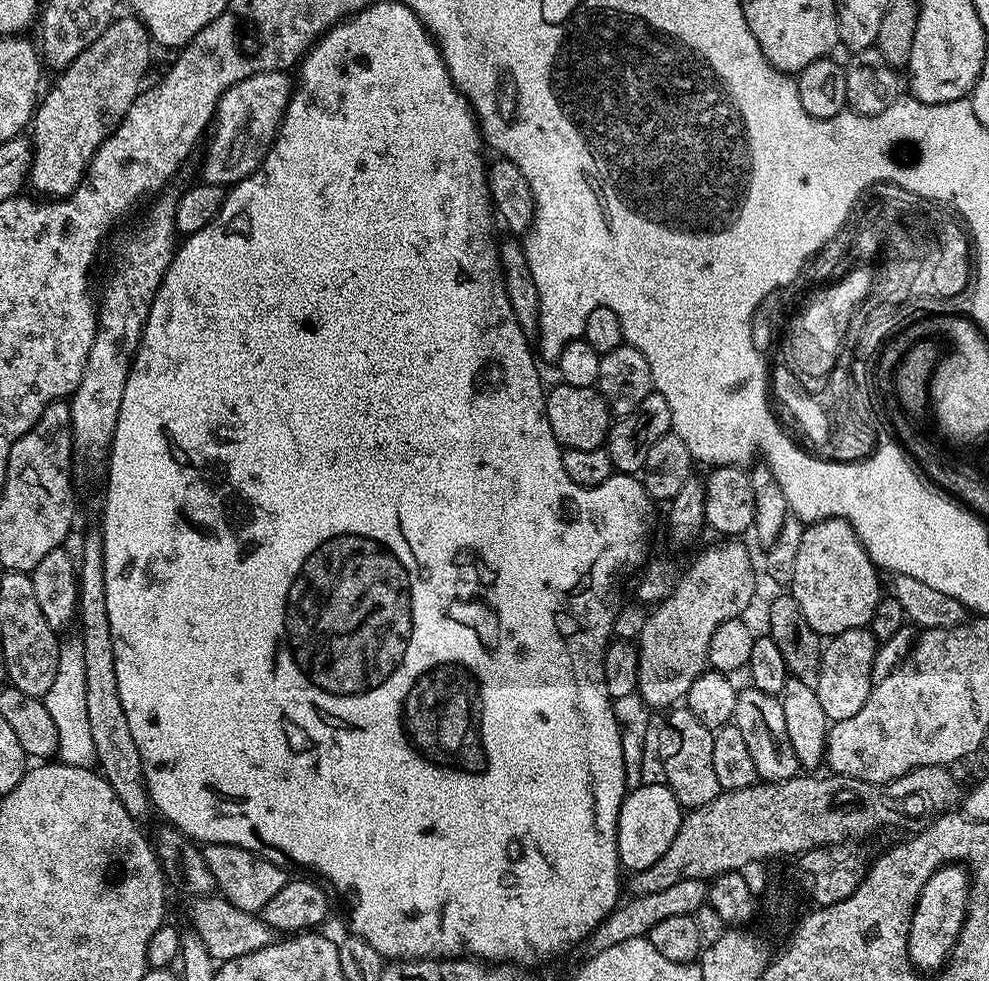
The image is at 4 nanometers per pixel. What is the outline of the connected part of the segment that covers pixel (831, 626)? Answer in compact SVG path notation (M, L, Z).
M820 520L805 527L798 555L794 561L794 578L790 595L802 606L806 622L821 637L831 638L846 630L868 628L874 606L882 595L880 576L858 534L844 520Z

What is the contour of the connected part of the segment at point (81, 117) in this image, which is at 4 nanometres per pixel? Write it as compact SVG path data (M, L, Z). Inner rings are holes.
M127 14L117 15L110 26L106 26L106 30L102 30L102 34L98 38L94 38L94 42L90 42L90 46L86 46L86 50L82 50L82 54L78 54L78 58L74 58L74 62L69 68L63 69L59 73L60 76L56 80L56 85L43 93L42 99L36 105L36 111L30 121L30 143L32 146L32 168L28 171L28 180L30 188L32 184L33 193L39 194L44 198L63 198L69 196L75 188L80 185L80 180L84 177L84 172L88 168L88 164L94 158L94 154L102 146L102 142L106 142L106 138L114 129L122 122L122 118L126 114L126 110L130 110L130 106L134 102L134 98L139 96L142 91L142 85L145 83L144 75L148 72L148 67L152 64L152 48L154 49L154 41L152 35L146 30L146 26L135 15Z

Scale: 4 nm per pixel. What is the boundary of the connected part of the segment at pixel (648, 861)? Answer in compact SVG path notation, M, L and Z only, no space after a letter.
M667 783L633 787L625 795L618 814L618 854L621 869L635 874L646 870L646 866L654 866L654 862L658 862L658 858L662 858L662 854L670 850L670 842L674 842L674 834L678 834L681 819L682 809Z

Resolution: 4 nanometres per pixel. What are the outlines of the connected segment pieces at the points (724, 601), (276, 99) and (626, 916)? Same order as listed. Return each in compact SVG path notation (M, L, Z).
M724 538L721 544L712 544L704 548L692 560L692 565L673 583L668 596L661 600L645 615L642 634L638 641L638 686L636 691L652 710L668 710L679 705L694 686L694 682L709 667L708 651L710 638L722 622L734 620L745 615L744 611L752 604L756 596L756 572L752 569L752 556L748 548L736 538Z
M287 71L259 72L238 82L220 99L210 132L212 141L204 152L204 165L200 168L203 183L231 186L254 174L284 121L288 98L294 91L293 81L288 81L288 76Z
M683 880L674 882L674 886L666 890L658 890L658 894L632 896L625 899L588 935L587 940L583 941L582 948L585 948L585 953L588 954L610 950L610 946L618 946L618 942L630 942L630 938L639 936L647 937L648 932L665 918L695 916L700 907L707 905L708 885L707 880Z

